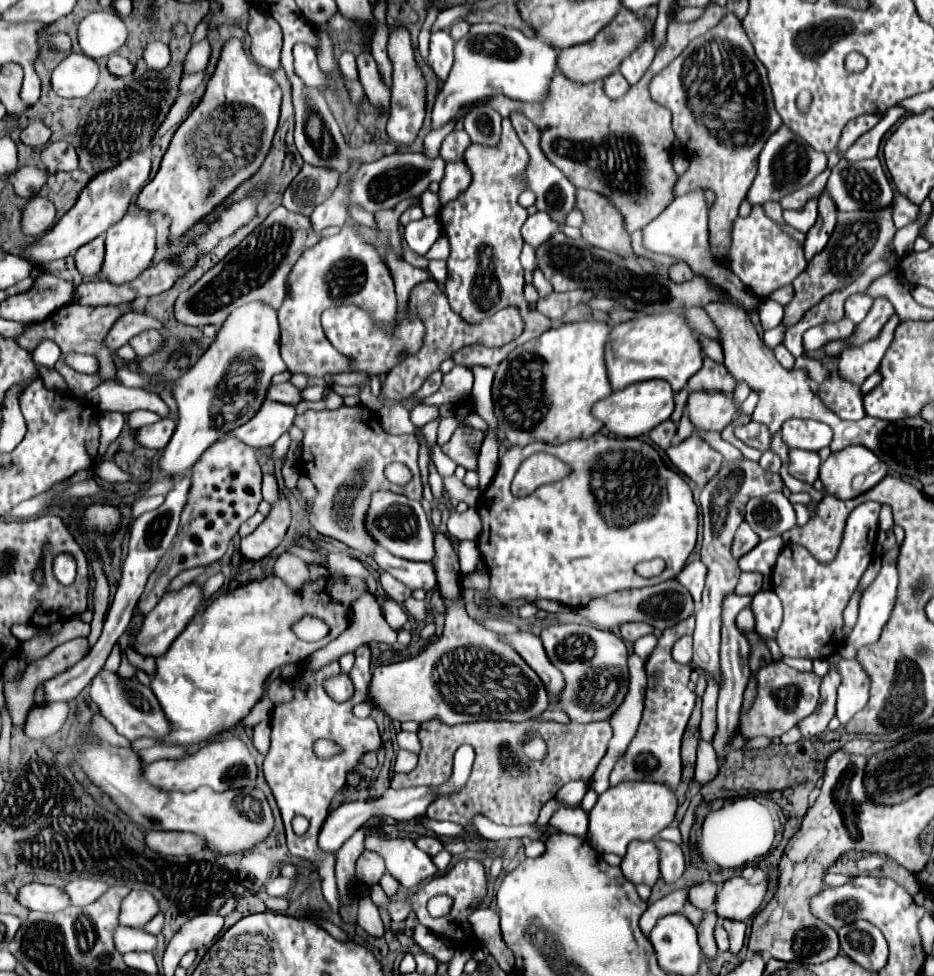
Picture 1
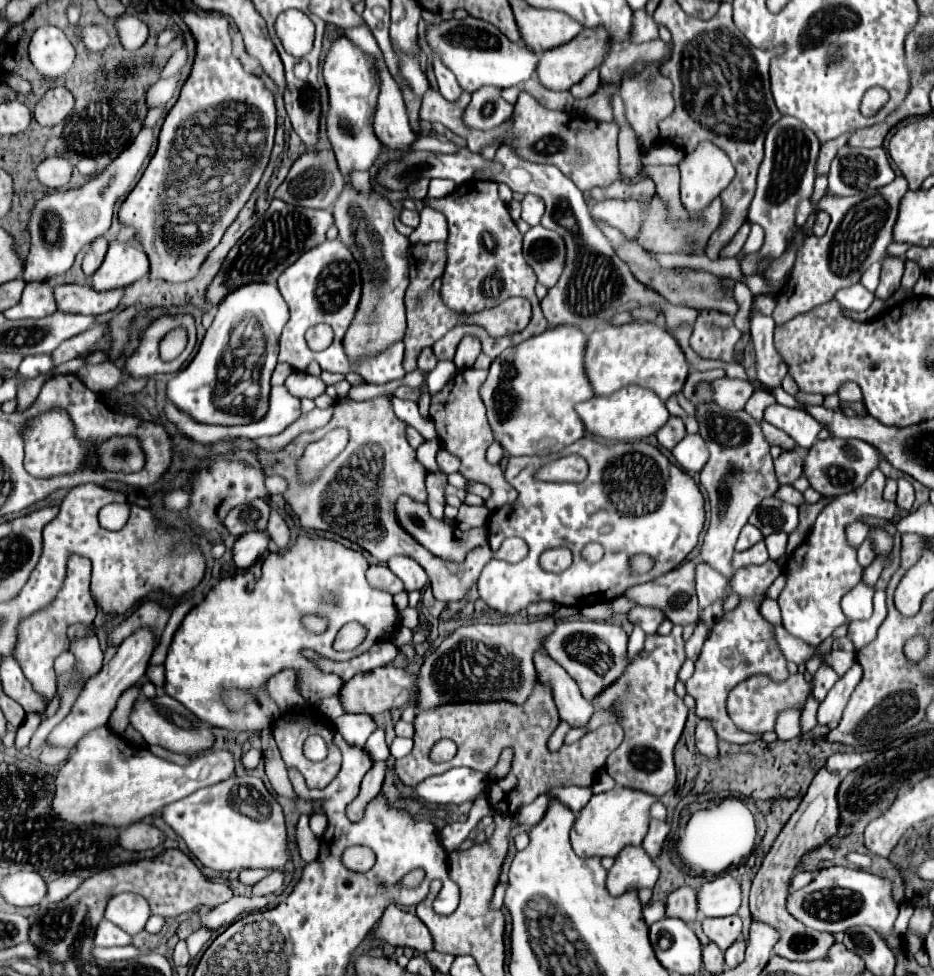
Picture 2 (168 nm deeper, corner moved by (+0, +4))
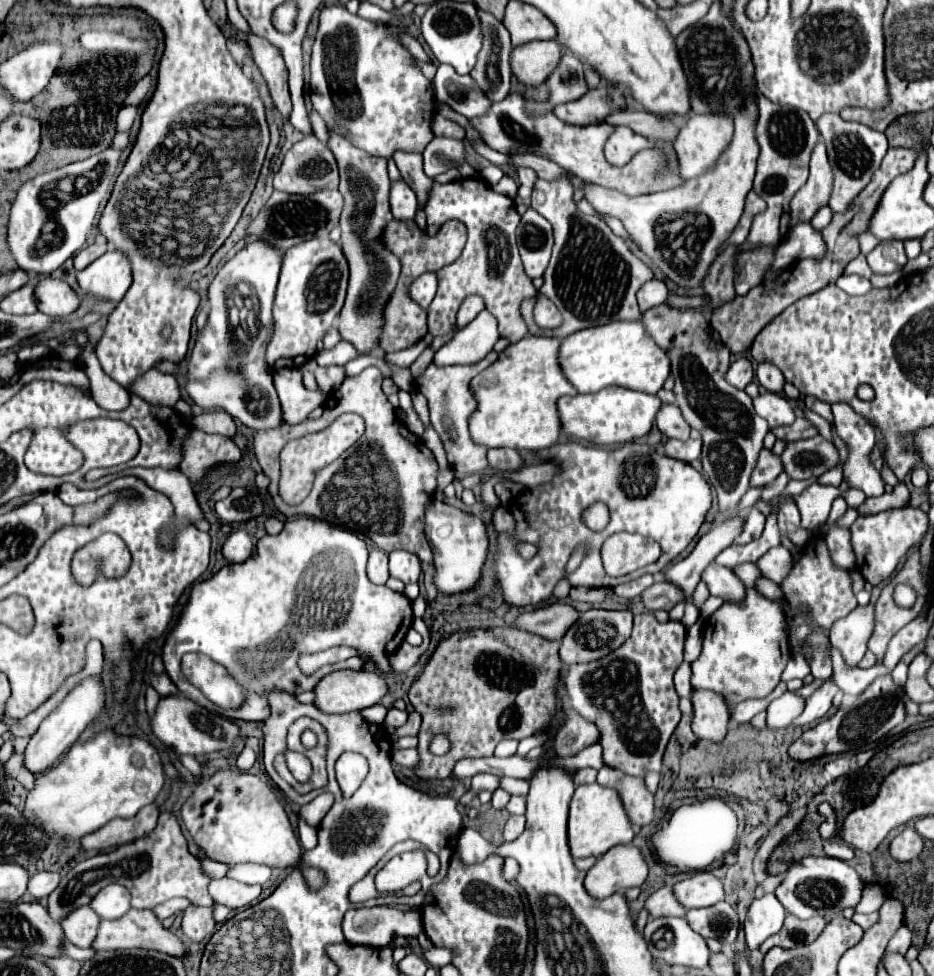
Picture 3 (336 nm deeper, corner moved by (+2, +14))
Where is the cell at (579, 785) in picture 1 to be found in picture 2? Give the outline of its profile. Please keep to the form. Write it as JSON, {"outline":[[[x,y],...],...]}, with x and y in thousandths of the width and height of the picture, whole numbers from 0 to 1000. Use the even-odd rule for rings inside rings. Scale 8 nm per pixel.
{"outline":[[[590,814],[577,816],[577,820],[573,820],[573,824],[564,826],[564,828],[560,828],[560,832],[556,832],[556,836],[551,836],[551,840],[564,848],[573,846],[575,842],[581,840],[581,836],[584,836],[584,832],[592,820],[596,820],[596,816],[590,816]]]}

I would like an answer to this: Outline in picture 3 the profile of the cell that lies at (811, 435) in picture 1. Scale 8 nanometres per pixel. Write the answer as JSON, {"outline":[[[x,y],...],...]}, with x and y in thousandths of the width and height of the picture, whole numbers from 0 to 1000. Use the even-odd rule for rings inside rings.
{"outline":[[[817,402],[810,408],[806,408],[806,416],[815,428],[821,430],[823,441],[832,436],[845,436],[851,432],[849,416],[838,404],[828,404],[828,402]]]}

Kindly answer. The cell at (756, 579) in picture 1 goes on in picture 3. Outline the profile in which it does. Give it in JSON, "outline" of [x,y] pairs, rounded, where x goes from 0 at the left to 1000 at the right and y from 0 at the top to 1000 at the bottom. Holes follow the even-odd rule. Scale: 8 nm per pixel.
{"outline":[[[799,576],[789,580],[787,588],[798,598],[798,615],[789,619],[776,617],[761,633],[757,633],[753,668],[740,680],[740,703],[776,711],[783,725],[800,715],[821,713],[834,701],[840,680],[849,672],[836,617],[828,617],[825,613],[819,613],[808,605],[810,592],[816,591],[809,577]]]}

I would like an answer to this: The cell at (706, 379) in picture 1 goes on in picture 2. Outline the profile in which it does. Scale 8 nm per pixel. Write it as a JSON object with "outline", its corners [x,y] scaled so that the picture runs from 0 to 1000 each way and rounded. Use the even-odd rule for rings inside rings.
{"outline":[[[748,318],[738,350],[751,367],[785,371],[785,357],[791,346],[793,340],[787,336],[783,324],[766,318]]]}

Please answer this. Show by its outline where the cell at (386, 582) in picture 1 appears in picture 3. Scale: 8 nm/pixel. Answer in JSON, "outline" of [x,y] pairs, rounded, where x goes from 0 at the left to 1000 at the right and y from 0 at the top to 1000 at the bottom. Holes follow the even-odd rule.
{"outline":[[[397,564],[395,578],[393,578],[393,590],[399,598],[412,598],[416,592],[414,584],[414,566],[410,564]]]}

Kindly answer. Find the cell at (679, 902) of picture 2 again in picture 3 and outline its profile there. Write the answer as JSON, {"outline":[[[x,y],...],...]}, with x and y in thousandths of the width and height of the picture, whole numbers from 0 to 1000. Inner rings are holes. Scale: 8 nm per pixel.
{"outline":[[[712,908],[703,914],[699,914],[693,924],[691,930],[695,934],[697,941],[716,941],[716,939],[733,939],[733,930],[721,920],[718,910]]]}

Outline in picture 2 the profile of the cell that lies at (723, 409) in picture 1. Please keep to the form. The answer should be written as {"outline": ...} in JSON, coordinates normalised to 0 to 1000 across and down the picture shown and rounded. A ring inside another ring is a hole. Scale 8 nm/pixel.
{"outline":[[[778,385],[759,391],[759,398],[761,398],[761,412],[766,412],[770,418],[781,422],[796,420],[796,416],[806,404],[804,391],[778,387]]]}

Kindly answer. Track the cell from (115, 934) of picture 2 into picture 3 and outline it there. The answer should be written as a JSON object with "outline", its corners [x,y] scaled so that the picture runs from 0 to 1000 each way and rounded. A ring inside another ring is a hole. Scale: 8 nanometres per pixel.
{"outline":[[[85,928],[65,943],[65,949],[67,949],[70,961],[76,967],[85,971],[95,971],[100,965],[100,957],[104,955],[104,945],[106,941],[97,936],[95,928]]]}

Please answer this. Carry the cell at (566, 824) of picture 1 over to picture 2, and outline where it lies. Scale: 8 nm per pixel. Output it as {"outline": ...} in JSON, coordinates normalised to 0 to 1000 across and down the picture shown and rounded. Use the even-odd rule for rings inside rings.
{"outline":[[[594,807],[592,811],[613,834],[620,834],[633,818],[633,807]]]}

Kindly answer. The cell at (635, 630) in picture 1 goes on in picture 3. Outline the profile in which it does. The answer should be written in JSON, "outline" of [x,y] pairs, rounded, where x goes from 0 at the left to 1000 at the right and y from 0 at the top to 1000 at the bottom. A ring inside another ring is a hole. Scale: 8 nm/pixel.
{"outline":[[[708,594],[708,596],[699,598],[697,602],[693,602],[693,605],[686,609],[686,615],[688,615],[688,619],[691,619],[697,627],[701,627],[701,625],[712,625],[712,627],[716,627],[723,619],[733,617],[736,611],[733,611],[733,609],[729,607],[729,602],[725,602],[723,598]]]}

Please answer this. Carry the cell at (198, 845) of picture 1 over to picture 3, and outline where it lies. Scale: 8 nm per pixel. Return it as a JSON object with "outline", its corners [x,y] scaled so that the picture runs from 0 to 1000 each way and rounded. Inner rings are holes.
{"outline":[[[160,824],[153,830],[149,830],[147,836],[138,840],[125,838],[125,840],[115,842],[108,850],[93,855],[91,859],[87,859],[87,867],[89,871],[112,871],[112,869],[136,865],[162,852],[168,844],[168,838],[170,838],[168,826]]]}

